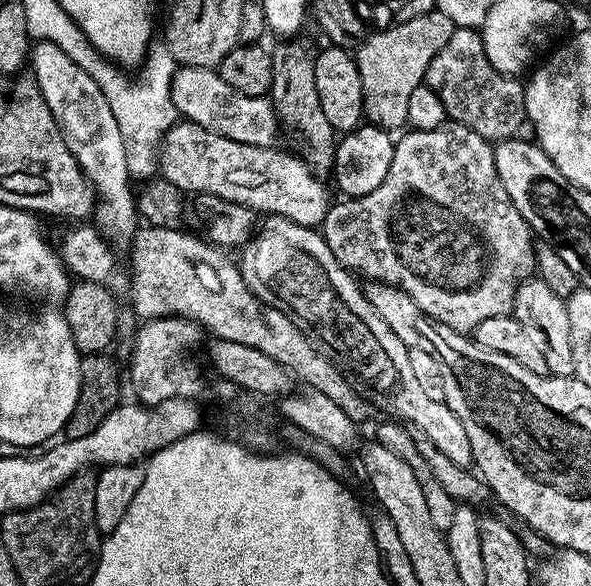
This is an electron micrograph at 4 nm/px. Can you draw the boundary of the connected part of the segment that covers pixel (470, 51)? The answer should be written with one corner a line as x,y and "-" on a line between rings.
472,26
454,29
451,41
447,41
447,45
435,53
431,65
427,65
424,86
441,98
446,116
452,122
467,125
484,139
529,139
534,134
524,105
522,80
493,68
491,61
487,61
480,34

